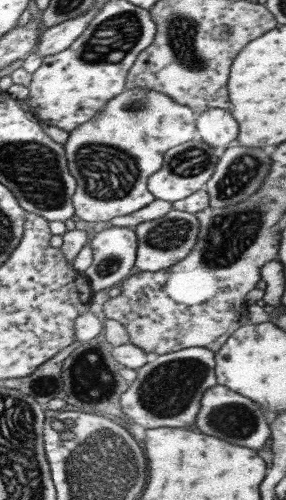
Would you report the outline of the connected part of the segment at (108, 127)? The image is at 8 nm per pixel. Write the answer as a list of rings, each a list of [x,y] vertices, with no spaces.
[[[128,89],[110,99],[104,109],[98,112],[91,121],[72,130],[64,144],[68,171],[77,183],[71,197],[75,218],[82,221],[108,222],[112,218],[128,215],[150,205],[155,197],[148,191],[146,181],[160,170],[166,151],[199,138],[197,119],[198,114],[194,113],[192,108],[176,102],[169,95],[159,91]]]

